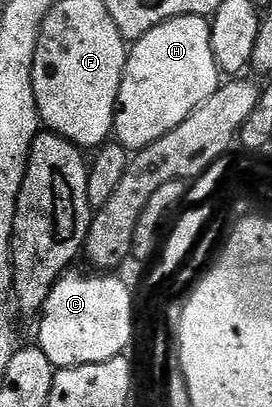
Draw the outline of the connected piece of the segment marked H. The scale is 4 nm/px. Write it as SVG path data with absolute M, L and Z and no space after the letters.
M204 16L172 18L129 45L113 135L128 150L152 146L152 142L176 130L219 87L220 73L212 54L210 20Z

